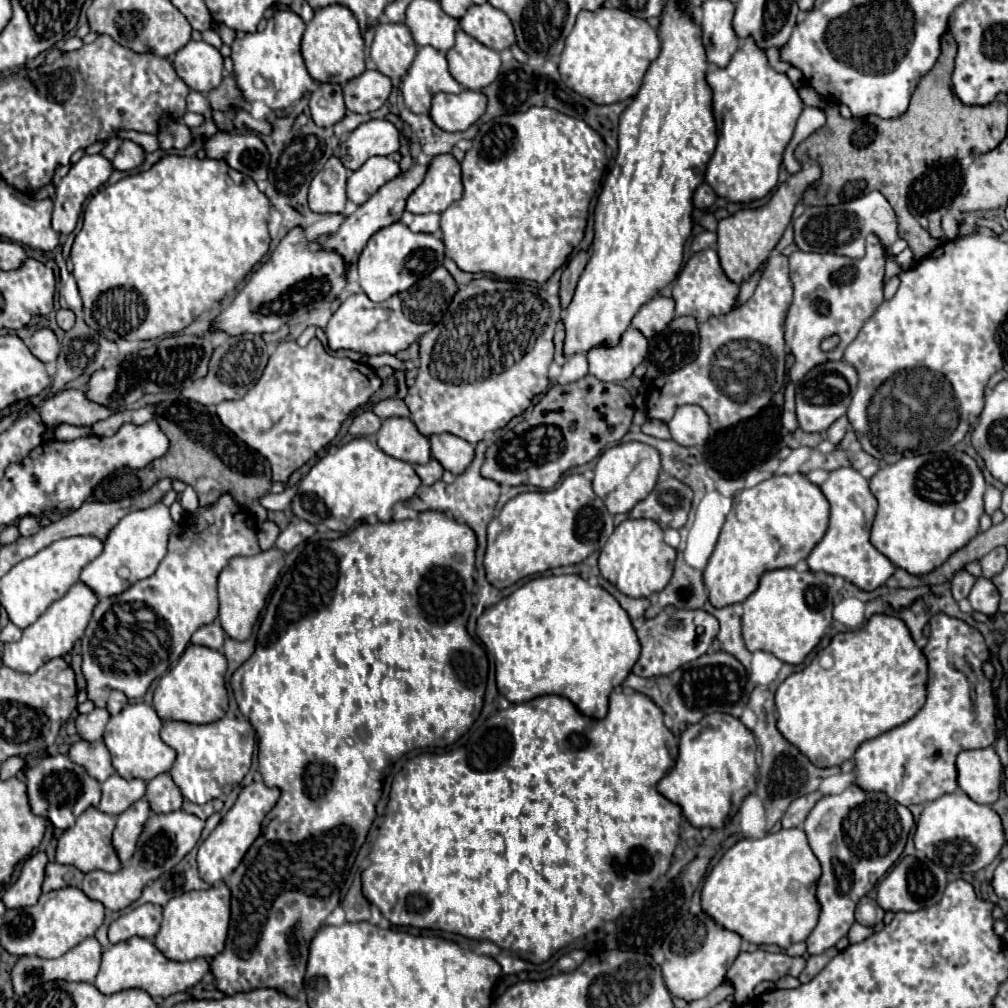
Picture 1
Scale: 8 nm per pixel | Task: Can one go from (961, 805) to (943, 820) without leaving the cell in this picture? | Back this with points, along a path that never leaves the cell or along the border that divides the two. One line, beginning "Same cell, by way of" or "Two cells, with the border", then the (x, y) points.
Same cell, by way of (952, 815)

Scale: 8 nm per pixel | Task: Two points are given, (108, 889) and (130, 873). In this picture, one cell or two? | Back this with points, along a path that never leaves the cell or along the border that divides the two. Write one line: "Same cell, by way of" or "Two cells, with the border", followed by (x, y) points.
Same cell, by way of (118, 881)

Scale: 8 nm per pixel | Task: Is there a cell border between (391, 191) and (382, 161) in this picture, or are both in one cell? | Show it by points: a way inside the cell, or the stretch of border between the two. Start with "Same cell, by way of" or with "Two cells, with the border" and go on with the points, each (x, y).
Two cells, with the border (354, 207), (364, 204), (386, 182), (390, 182), (390, 180), (393, 180), (401, 173)

